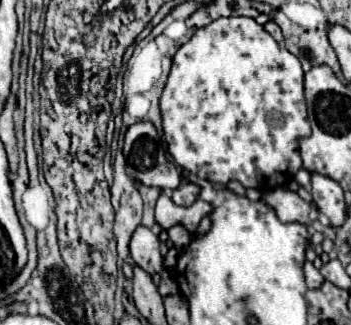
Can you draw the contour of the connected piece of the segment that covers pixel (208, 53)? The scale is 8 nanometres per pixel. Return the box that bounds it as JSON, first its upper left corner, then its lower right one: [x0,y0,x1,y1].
[159,16,311,192]

